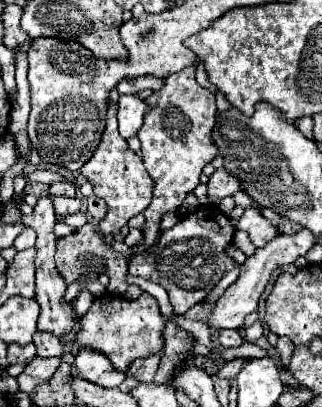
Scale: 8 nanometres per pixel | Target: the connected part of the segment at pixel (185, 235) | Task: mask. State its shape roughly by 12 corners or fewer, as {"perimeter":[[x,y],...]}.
{"perimeter":[[200,206],[164,230],[128,272],[160,284],[174,312],[206,298],[234,226]]}

